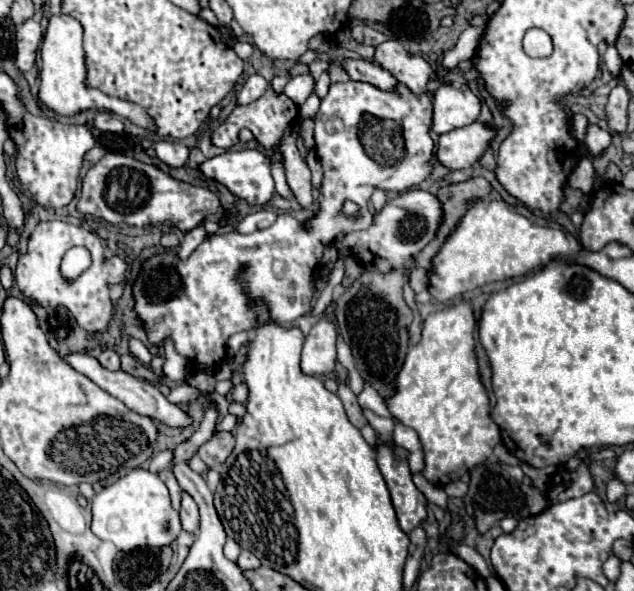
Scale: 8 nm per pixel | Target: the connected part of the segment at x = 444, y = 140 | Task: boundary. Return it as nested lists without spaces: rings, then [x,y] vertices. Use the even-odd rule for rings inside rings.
[[[474,121],[468,127],[440,135],[436,155],[450,169],[466,169],[486,153],[496,135],[498,127],[494,123],[486,125],[482,121]]]

